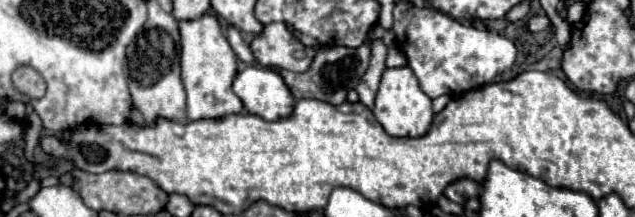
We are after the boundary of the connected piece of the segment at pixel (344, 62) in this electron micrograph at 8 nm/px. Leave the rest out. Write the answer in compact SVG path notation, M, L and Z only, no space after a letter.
M365 41L361 47L351 49L351 47L323 47L317 57L313 59L313 65L305 73L289 73L289 71L279 71L289 85L291 93L295 99L319 99L319 101L329 101L339 105L341 101L347 99L347 93L357 87L357 81L361 73L365 73L367 65L371 59L371 41Z

